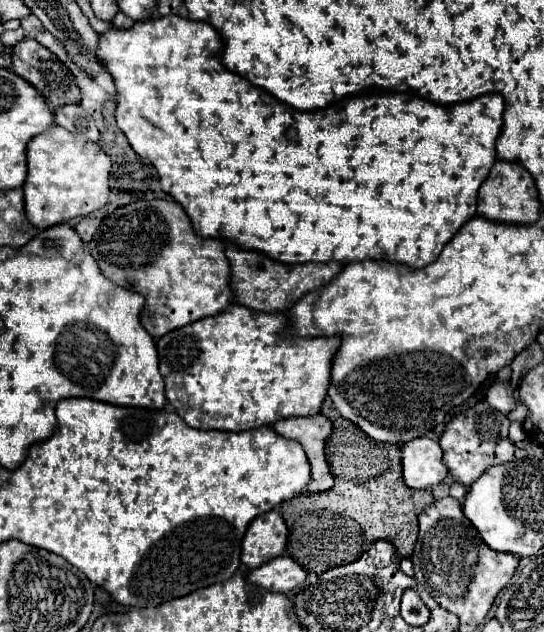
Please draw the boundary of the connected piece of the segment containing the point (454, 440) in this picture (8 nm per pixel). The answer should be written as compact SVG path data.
M483 401L475 407L467 409L465 413L455 415L449 425L445 427L439 445L443 449L443 463L449 469L449 475L455 483L461 483L465 487L471 487L491 465L495 459L495 445L507 437L509 433L509 419L501 415L499 411L493 411Z

